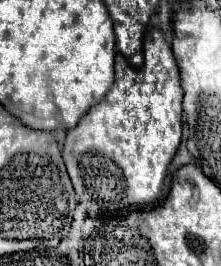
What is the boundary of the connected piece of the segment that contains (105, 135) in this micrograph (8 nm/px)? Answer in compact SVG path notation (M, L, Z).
M149 28L143 42L143 66L133 68L123 54L115 56L115 84L105 94L105 98L91 108L75 128L67 132L63 146L63 160L79 202L87 210L111 210L109 206L149 206L157 204L163 190L163 180L167 166L177 152L182 138L183 88L177 80L177 62L173 58L171 44L167 42L163 30Z

